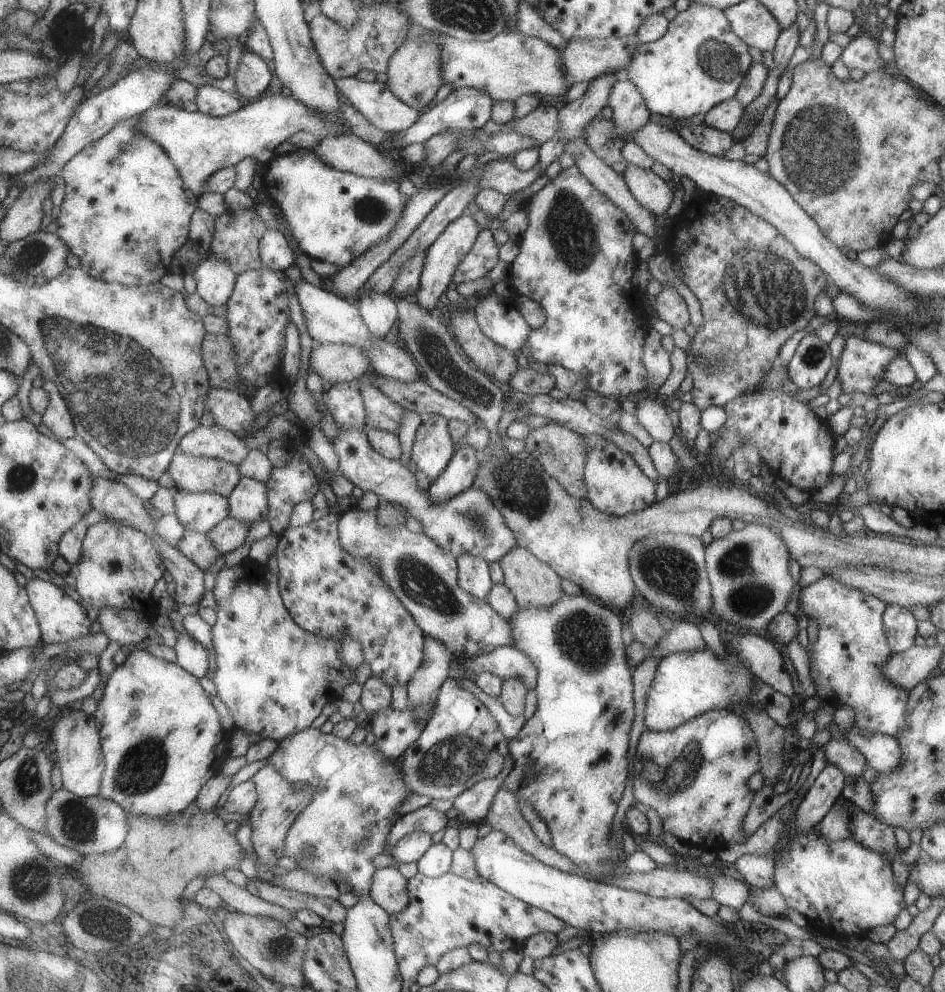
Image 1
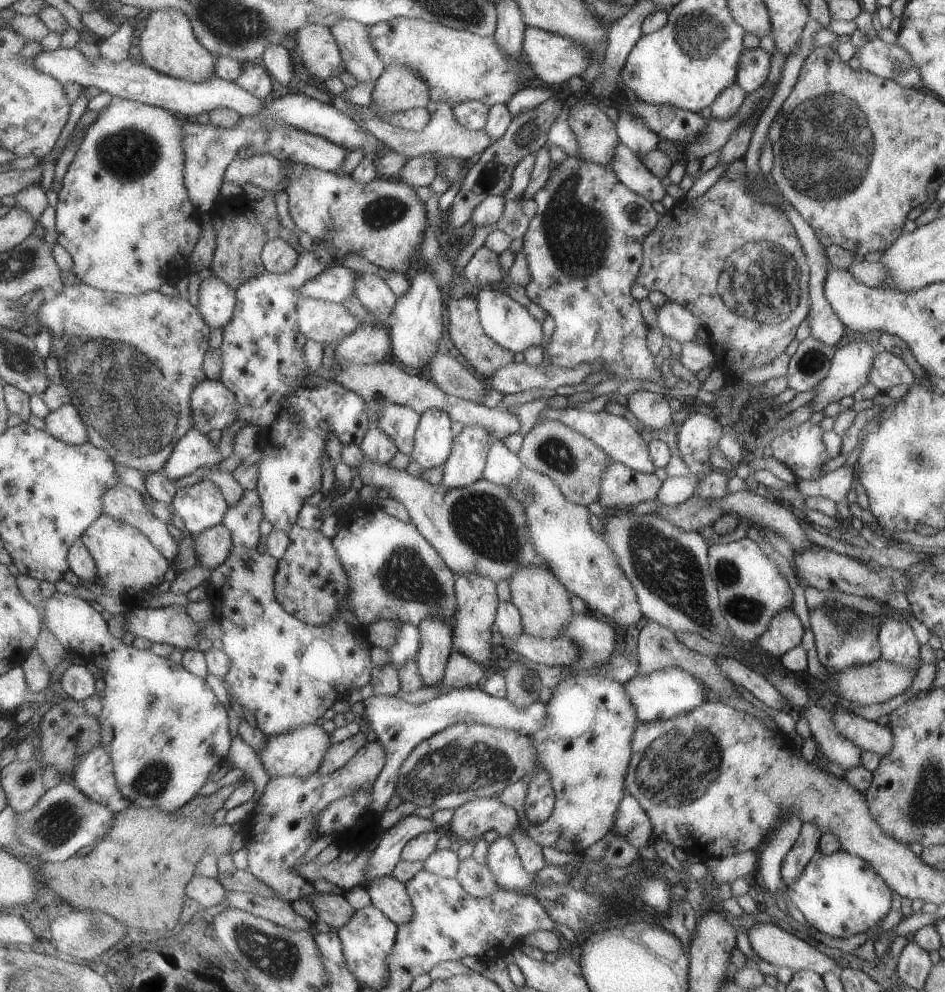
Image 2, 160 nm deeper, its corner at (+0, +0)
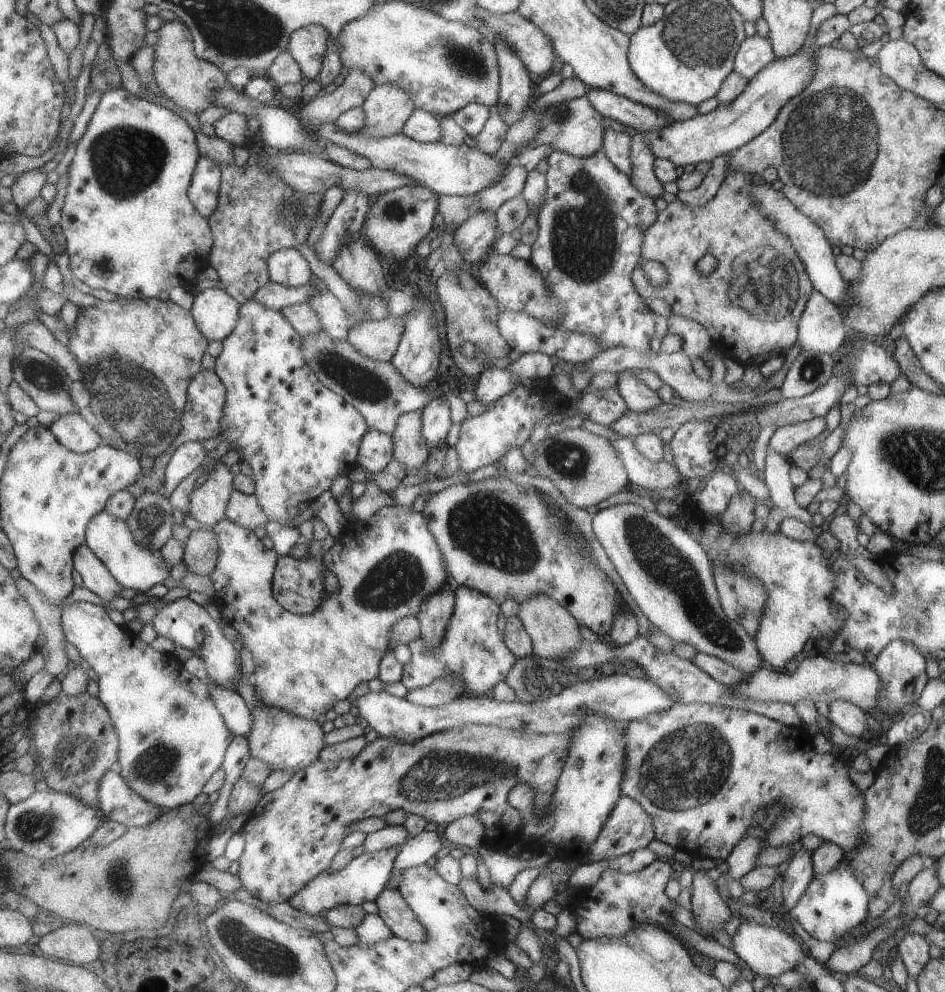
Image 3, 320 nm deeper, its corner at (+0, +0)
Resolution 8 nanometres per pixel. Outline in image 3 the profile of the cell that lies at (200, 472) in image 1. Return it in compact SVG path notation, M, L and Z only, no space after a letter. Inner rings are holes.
M234 489L230 498L226 519L249 530L253 530L257 526L265 526L269 521L255 495L245 494L237 489Z

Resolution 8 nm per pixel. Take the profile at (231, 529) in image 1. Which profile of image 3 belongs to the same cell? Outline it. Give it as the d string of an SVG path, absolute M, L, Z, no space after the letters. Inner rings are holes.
M198 529L191 533L185 543L183 556L189 573L210 576L217 568L219 557L220 548L215 531Z

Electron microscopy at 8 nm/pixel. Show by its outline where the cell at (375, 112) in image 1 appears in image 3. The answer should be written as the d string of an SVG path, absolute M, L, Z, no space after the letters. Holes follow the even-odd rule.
M414 109L400 132L420 143L437 143L441 136L440 119L425 111Z

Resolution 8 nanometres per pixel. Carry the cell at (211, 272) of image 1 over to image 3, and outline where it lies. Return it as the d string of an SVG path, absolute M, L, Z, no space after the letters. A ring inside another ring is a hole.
M225 289L196 293L192 313L199 330L210 340L225 342L234 333L242 304Z

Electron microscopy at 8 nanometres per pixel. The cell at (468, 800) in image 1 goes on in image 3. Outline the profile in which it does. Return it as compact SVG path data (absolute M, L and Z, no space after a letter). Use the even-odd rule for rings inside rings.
M475 816L464 817L451 821L445 828L443 836L449 840L452 847L479 848L486 844L484 840L484 826Z

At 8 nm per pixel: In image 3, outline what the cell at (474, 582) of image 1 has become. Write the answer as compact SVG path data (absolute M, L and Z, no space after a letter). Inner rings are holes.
M453 585L454 609L444 630L443 638L438 645L429 648L420 636L407 643L410 659L402 664L400 681L405 688L414 689L431 684L435 679L452 675L462 682L463 692L473 696L484 695L505 676L516 656L505 646L501 632L495 627L495 620L500 606L495 601L469 587Z

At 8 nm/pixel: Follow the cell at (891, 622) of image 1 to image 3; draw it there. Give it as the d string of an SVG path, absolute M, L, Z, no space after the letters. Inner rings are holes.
M895 639L889 641L873 661L871 668L879 677L879 694L875 710L881 712L881 717L889 718L901 710L908 710L915 706L923 687L929 678L925 675L926 655L920 653L911 643Z

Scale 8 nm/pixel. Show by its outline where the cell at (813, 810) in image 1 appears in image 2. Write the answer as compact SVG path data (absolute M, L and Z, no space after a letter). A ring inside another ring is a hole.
M811 822L801 824L799 836L797 836L797 840L795 840L791 849L785 854L780 867L780 876L786 886L795 882L795 878L799 878L799 874L803 872L805 864L815 857L821 834L821 830L817 826L813 826Z

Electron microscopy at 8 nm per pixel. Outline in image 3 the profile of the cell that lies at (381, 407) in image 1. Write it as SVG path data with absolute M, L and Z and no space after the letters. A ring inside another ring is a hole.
M417 409L398 416L391 436L392 458L404 467L406 475L423 467L430 453L430 448L420 433L421 413Z

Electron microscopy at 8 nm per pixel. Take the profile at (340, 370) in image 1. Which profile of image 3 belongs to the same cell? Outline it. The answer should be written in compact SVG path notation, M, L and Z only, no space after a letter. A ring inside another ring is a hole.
M387 316L378 321L361 321L349 327L346 339L367 358L390 362L398 347L403 325L403 317Z

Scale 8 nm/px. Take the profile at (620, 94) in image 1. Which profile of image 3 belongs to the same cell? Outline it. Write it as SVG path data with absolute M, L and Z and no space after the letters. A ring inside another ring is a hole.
M635 133L630 142L630 181L641 194L655 200L663 192L662 182L654 175L654 156L643 140L642 133Z

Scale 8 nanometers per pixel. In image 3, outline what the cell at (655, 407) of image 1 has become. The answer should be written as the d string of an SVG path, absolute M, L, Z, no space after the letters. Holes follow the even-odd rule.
M625 369L616 376L615 387L629 410L640 413L662 402L657 393L637 379L632 370Z

